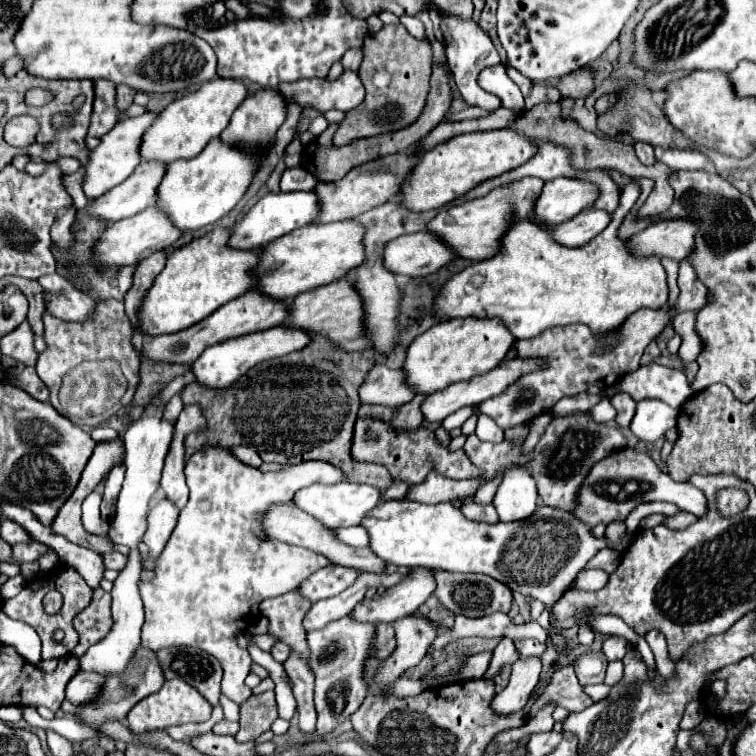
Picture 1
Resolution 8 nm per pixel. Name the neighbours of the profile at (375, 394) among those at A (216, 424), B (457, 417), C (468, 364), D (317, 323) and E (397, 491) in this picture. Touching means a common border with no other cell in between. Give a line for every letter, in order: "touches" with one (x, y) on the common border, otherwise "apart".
A: touches (365, 380)
B: apart
C: touches (407, 382)
D: apart
E: apart

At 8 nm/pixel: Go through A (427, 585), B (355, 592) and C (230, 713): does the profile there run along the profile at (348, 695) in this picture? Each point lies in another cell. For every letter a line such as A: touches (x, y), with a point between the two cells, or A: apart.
A: touches (362, 621)
B: touches (329, 623)
C: apart

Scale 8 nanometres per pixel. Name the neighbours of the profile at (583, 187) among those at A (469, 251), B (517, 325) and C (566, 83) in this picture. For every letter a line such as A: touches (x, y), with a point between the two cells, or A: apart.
A: touches (535, 202)
B: touches (541, 225)
C: apart

